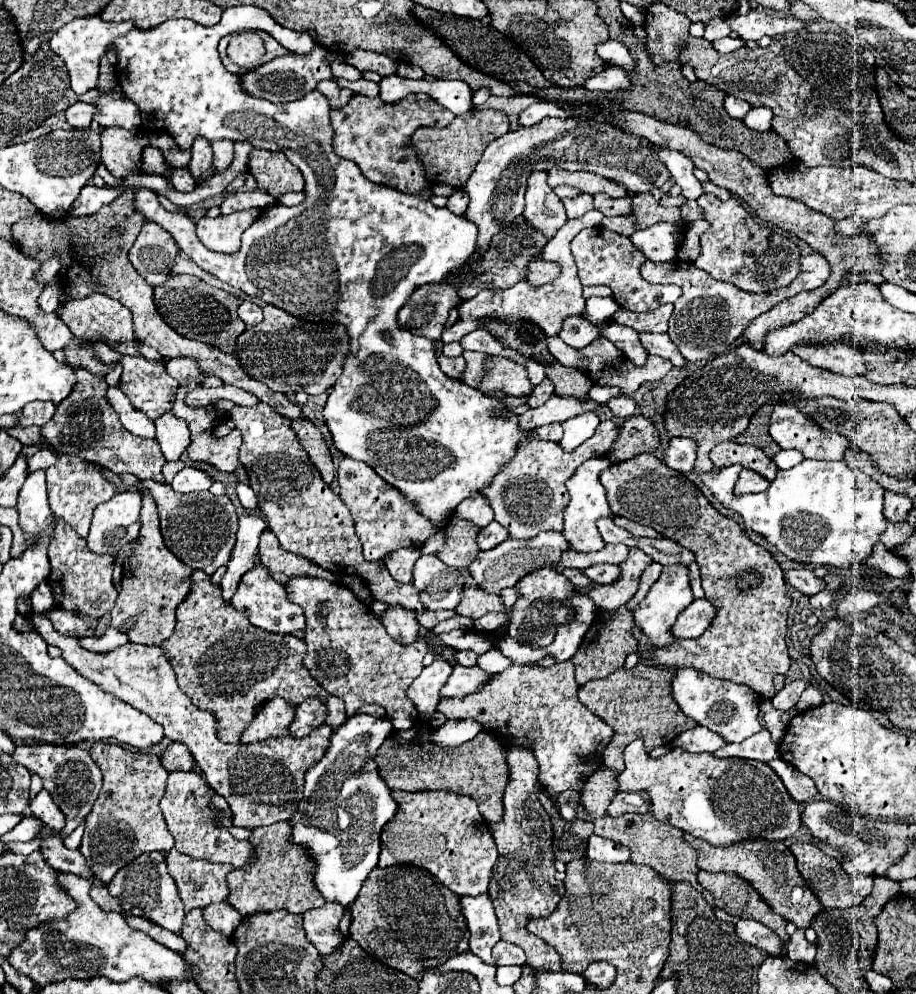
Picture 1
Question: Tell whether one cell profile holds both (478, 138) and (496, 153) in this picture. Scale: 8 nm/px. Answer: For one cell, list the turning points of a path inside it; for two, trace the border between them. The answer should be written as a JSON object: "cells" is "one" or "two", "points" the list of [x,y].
{"cells":"two","points":[[462,189],[463,186],[467,185],[471,174],[475,171],[475,166],[481,160],[481,156],[483,156],[487,146],[509,131]]}

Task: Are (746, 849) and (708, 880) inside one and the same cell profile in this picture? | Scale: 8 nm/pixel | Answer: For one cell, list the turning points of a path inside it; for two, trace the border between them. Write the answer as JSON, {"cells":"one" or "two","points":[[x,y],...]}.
{"cells":"two","points":[[699,870],[736,874],[739,878],[749,881],[749,884],[757,890],[759,896],[762,896],[763,900],[766,900],[767,903]]}

